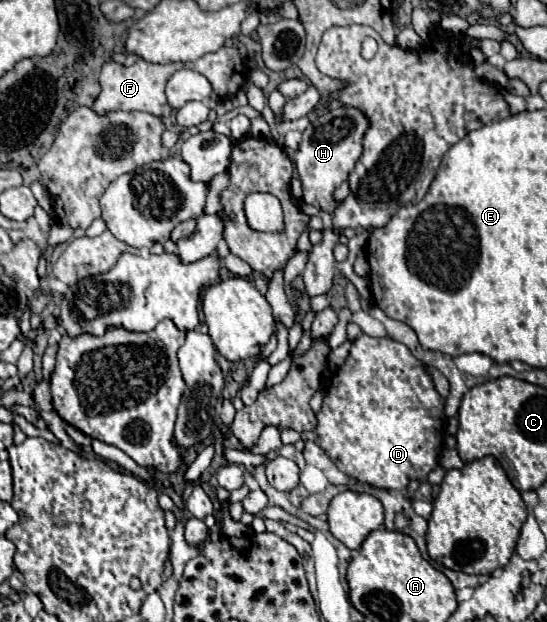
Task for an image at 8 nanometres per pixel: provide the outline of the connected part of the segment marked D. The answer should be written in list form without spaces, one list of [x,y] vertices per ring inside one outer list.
[[[361,334],[359,338],[353,340],[345,364],[335,372],[335,376],[331,380],[331,386],[325,392],[323,406],[321,406],[321,412],[317,414],[317,420],[319,420],[319,424],[315,428],[315,444],[319,444],[323,448],[323,452],[335,462],[335,466],[341,472],[345,472],[347,476],[351,476],[351,478],[355,478],[359,482],[367,482],[371,486],[385,488],[385,490],[399,490],[399,492],[403,492],[409,486],[411,480],[427,480],[427,474],[431,470],[435,470],[437,464],[439,464],[439,456],[441,456],[441,450],[443,450],[443,420],[445,420],[445,414],[443,414],[443,398],[437,394],[435,384],[433,384],[433,378],[427,372],[425,364],[421,360],[417,360],[405,344],[395,342],[391,338],[373,338],[373,336]]]

